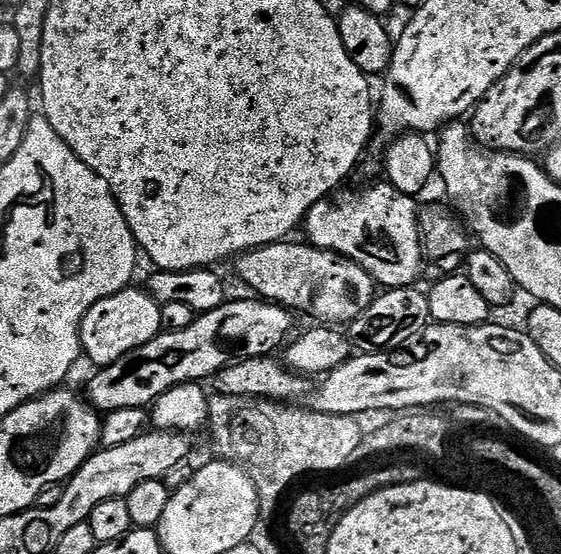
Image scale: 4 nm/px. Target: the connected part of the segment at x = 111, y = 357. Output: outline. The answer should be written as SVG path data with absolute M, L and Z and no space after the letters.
M136 289L119 290L114 296L98 300L98 304L86 312L80 325L80 348L83 357L93 362L93 367L103 368L114 364L161 333L160 303L152 299L147 289Z

